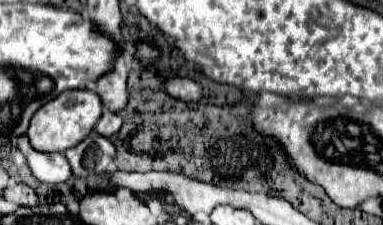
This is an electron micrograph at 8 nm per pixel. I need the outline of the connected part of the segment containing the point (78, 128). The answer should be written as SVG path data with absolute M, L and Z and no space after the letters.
M68 90L54 98L52 102L46 102L30 120L28 138L34 150L38 152L66 152L68 148L80 144L94 128L102 114L102 102L100 96L92 90Z

